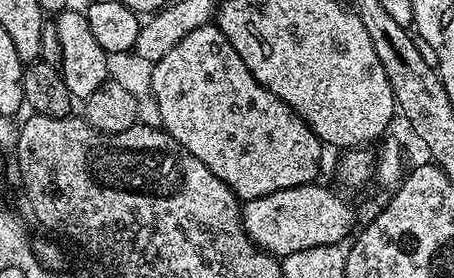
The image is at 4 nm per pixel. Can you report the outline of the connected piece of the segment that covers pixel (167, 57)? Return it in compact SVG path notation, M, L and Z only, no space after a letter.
M216 25L192 29L176 49L164 53L159 63L153 64L150 91L158 106L161 126L192 157L204 161L224 185L232 189L239 200L259 199L280 189L292 189L319 178L318 162L322 159L324 144L312 129L280 97L264 89L252 77L248 65L240 61L240 53L232 49L228 37Z

